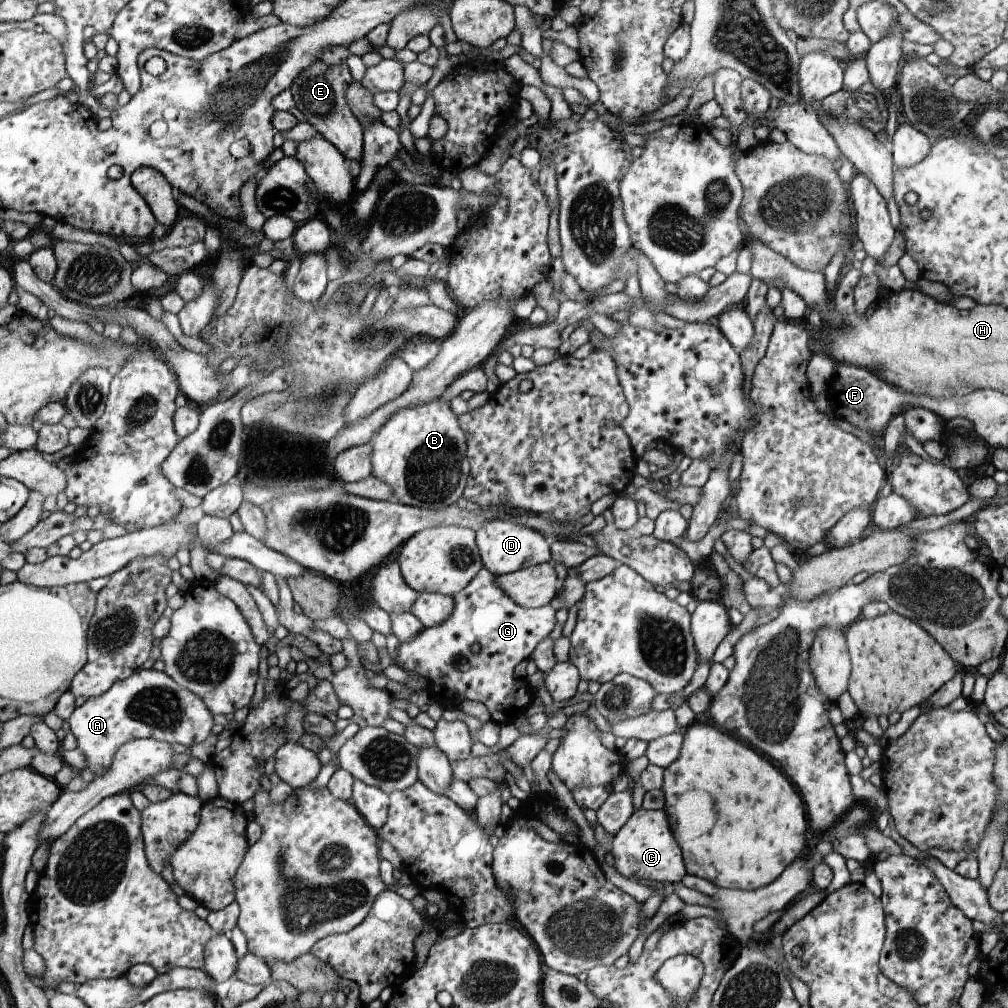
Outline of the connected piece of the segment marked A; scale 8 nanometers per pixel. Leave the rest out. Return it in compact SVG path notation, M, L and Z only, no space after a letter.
M154 668L140 670L132 674L126 680L115 682L106 693L99 697L89 698L82 706L76 707L69 718L70 730L76 737L78 749L86 758L84 769L93 774L107 771L114 760L114 754L120 746L136 739L153 738L170 744L178 743L191 747L200 744L208 738L214 722L212 712L207 704L190 690L180 686L178 682L166 674Z

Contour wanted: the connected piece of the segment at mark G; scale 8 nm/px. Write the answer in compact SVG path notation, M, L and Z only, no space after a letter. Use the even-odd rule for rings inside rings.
M485 566L476 574L471 584L453 596L454 610L450 618L440 626L426 627L416 640L402 643L398 646L398 665L404 670L410 670L445 690L446 697L459 694L464 700L482 702L490 712L491 719L500 725L518 724L518 720L526 717L526 710L536 697L536 692L528 685L527 679L514 680L514 669L522 660L526 660L538 642L554 628L554 610L550 605L538 609L521 607L498 583L498 576L492 574ZM472 646L480 647L480 652L474 654Z

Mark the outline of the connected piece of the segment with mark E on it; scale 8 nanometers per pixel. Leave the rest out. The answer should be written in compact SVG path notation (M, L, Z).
M320 58L300 72L289 91L295 107L304 114L306 122L312 123L320 135L334 144L346 159L360 161L363 154L363 130L346 100L346 90L352 81L353 76L347 63L328 66Z

